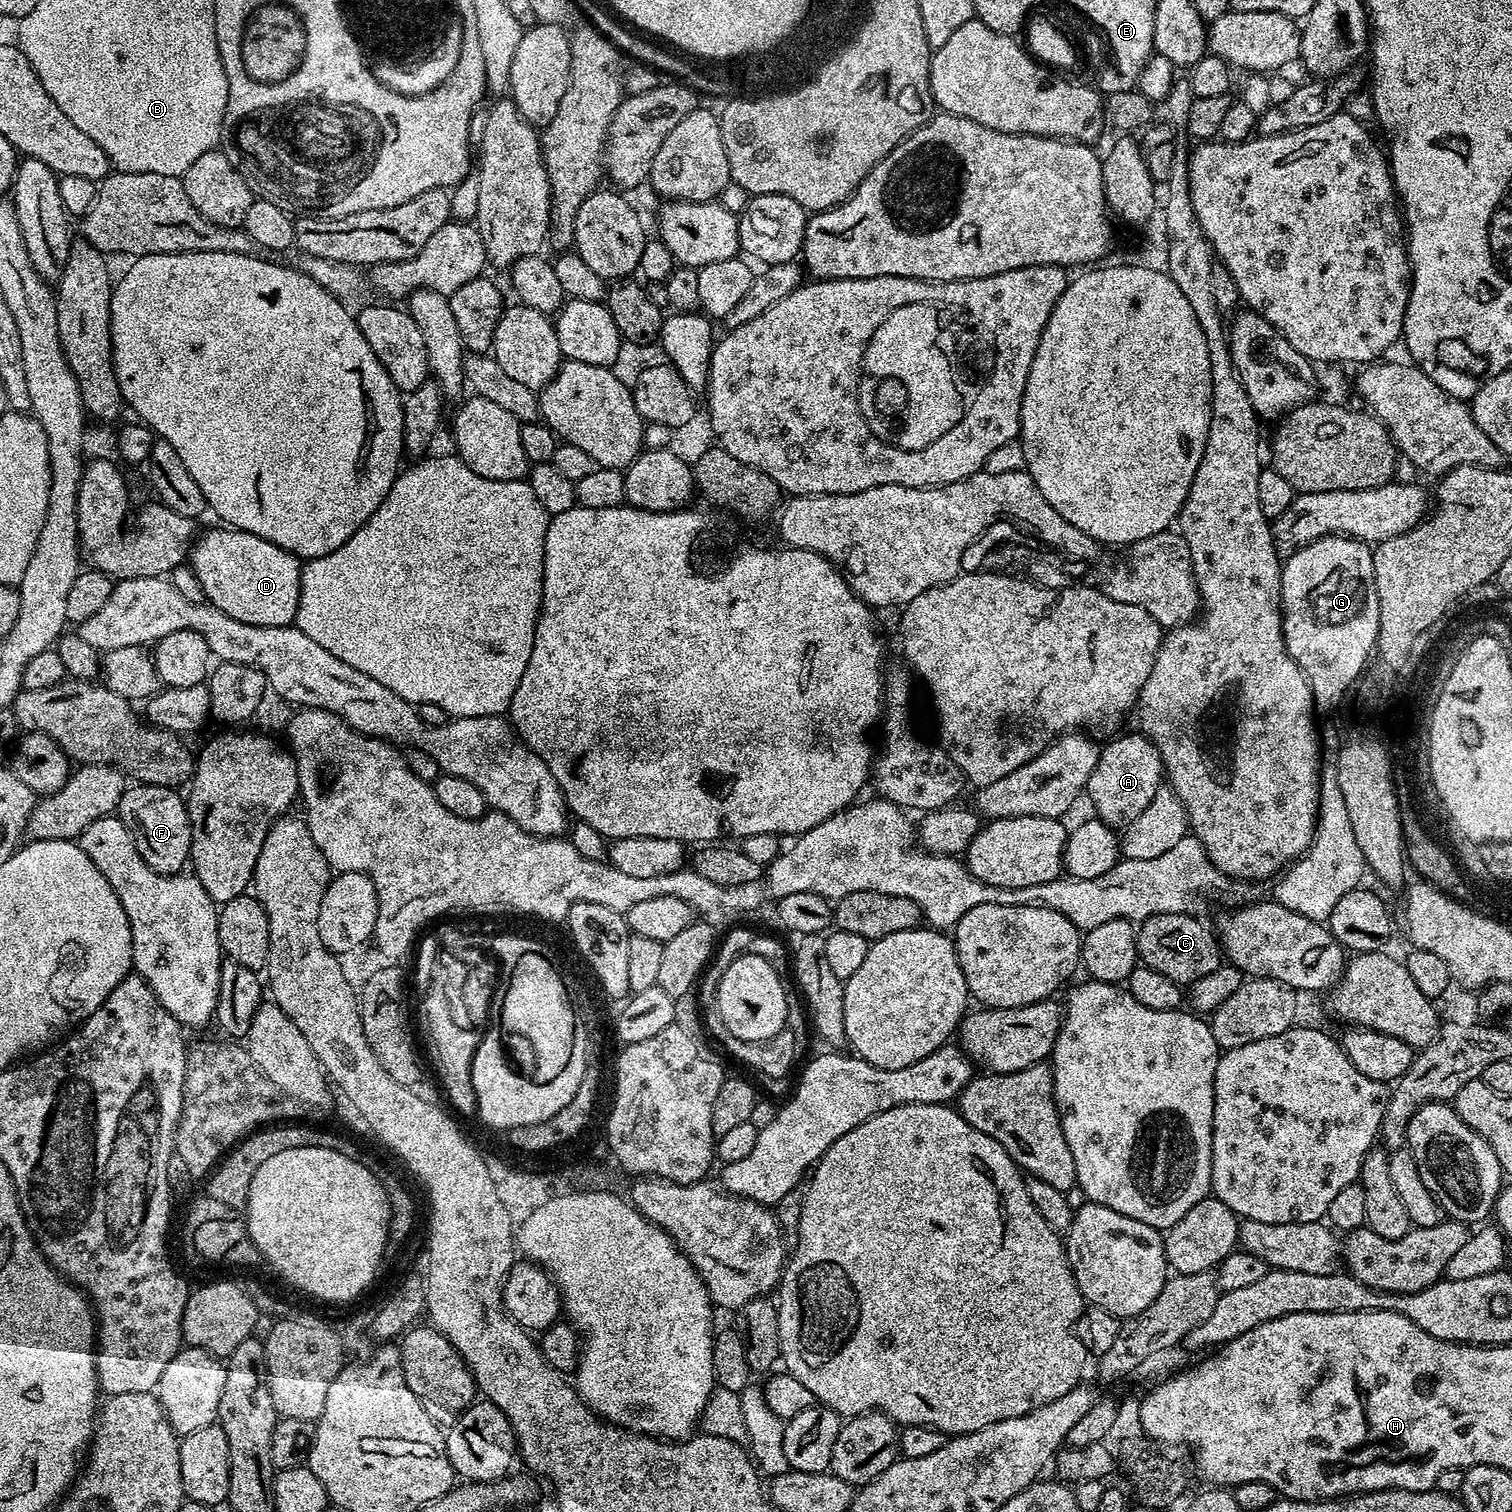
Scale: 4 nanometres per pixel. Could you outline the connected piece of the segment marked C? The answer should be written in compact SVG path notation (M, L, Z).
M1175 912L1174 914L1154 914L1150 918L1139 921L1136 929L1136 954L1139 963L1150 970L1158 970L1158 974L1166 974L1176 984L1191 986L1196 980L1211 974L1222 965L1222 949L1217 933L1211 932L1206 925L1200 921L1201 917L1186 912Z

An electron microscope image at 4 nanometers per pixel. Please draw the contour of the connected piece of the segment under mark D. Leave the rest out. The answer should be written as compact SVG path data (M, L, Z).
M240 526L220 527L202 532L190 549L190 567L202 582L205 601L250 626L291 625L300 597L300 557L266 542L263 534L243 532Z

